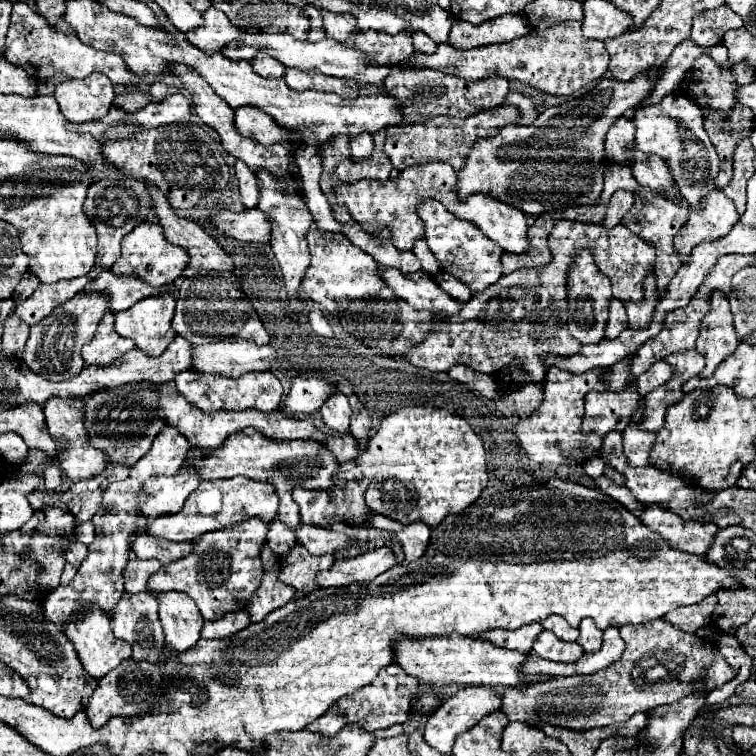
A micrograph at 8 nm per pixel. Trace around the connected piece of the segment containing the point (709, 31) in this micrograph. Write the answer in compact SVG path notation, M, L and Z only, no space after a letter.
M726 5L706 11L694 19L690 41L698 47L712 47L722 43L722 35L730 29L742 27L742 17L730 11Z

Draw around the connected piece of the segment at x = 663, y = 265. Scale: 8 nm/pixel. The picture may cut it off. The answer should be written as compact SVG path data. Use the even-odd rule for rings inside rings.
M638 187L634 191L634 205L622 219L622 225L626 225L640 239L646 239L646 243L654 245L654 249L656 249L654 273L656 273L656 279L658 279L658 293L660 293L660 297L666 293L668 279L672 279L676 275L678 267L680 267L680 257L674 251L672 239L680 231L680 227L686 223L688 213L690 213L688 201L678 203L676 199L666 199L666 195L654 195L654 191L650 191L648 187Z

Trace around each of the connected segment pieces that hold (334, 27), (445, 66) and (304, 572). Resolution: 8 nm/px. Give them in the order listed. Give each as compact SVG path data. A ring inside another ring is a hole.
M322 11L322 19L324 19L326 35L340 41L340 43L358 31L356 19L352 15L334 15L330 11Z
M564 21L558 25L548 27L542 33L528 33L520 39L500 45L486 45L468 51L458 51L446 43L438 45L434 55L414 55L402 61L400 65L410 67L428 67L442 71L446 75L456 75L468 81L482 81L486 77L504 77L522 81L536 91L548 95L572 95L578 89L598 81L608 71L608 51L604 41L590 41L582 35L580 21Z
M296 543L290 549L288 557L286 555L278 557L278 565L280 565L278 579L282 583L294 587L294 591L298 595L302 595L302 593L306 595L318 587L316 585L317 573L330 569L334 561L335 559L331 554L314 557L302 545Z

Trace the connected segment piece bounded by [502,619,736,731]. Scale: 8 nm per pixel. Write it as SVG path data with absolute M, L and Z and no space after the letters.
M664 619L644 625L622 625L618 631L626 643L626 651L616 663L592 675L550 677L526 689L508 687L502 699L504 715L510 721L532 727L550 723L570 731L588 731L594 727L626 723L626 719L638 711L648 711L690 695L698 677L708 683L706 687L710 691L736 677L736 671L724 661L712 641L684 633Z

